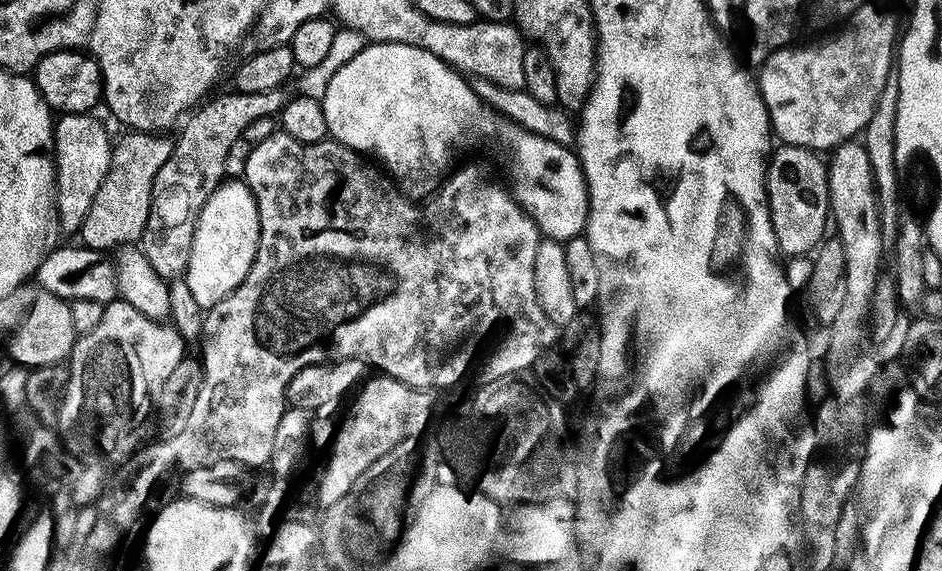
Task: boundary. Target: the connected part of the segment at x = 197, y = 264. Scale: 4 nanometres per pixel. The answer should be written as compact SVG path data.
M225 179L214 190L214 194L210 194L206 206L202 206L191 246L187 273L196 274L194 289L200 308L212 309L244 281L256 257L256 243L259 241L260 223L252 191L243 179Z

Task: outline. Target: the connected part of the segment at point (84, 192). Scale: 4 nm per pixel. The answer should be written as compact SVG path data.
M70 112L61 115L55 121L52 130L54 141L54 159L56 162L56 217L60 220L61 233L79 233L86 214L90 214L90 206L94 202L94 194L102 190L102 182L106 182L106 174L112 161L113 137L108 137L104 124L95 120L95 115L86 112Z

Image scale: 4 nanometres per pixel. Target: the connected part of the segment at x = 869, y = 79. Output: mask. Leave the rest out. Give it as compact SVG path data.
M859 6L838 29L838 33L818 42L780 48L759 67L756 85L767 106L769 127L787 147L826 152L857 137L866 128L885 84L891 79L898 38L898 24L893 15L888 14L888 24L868 24L868 20L860 16Z

